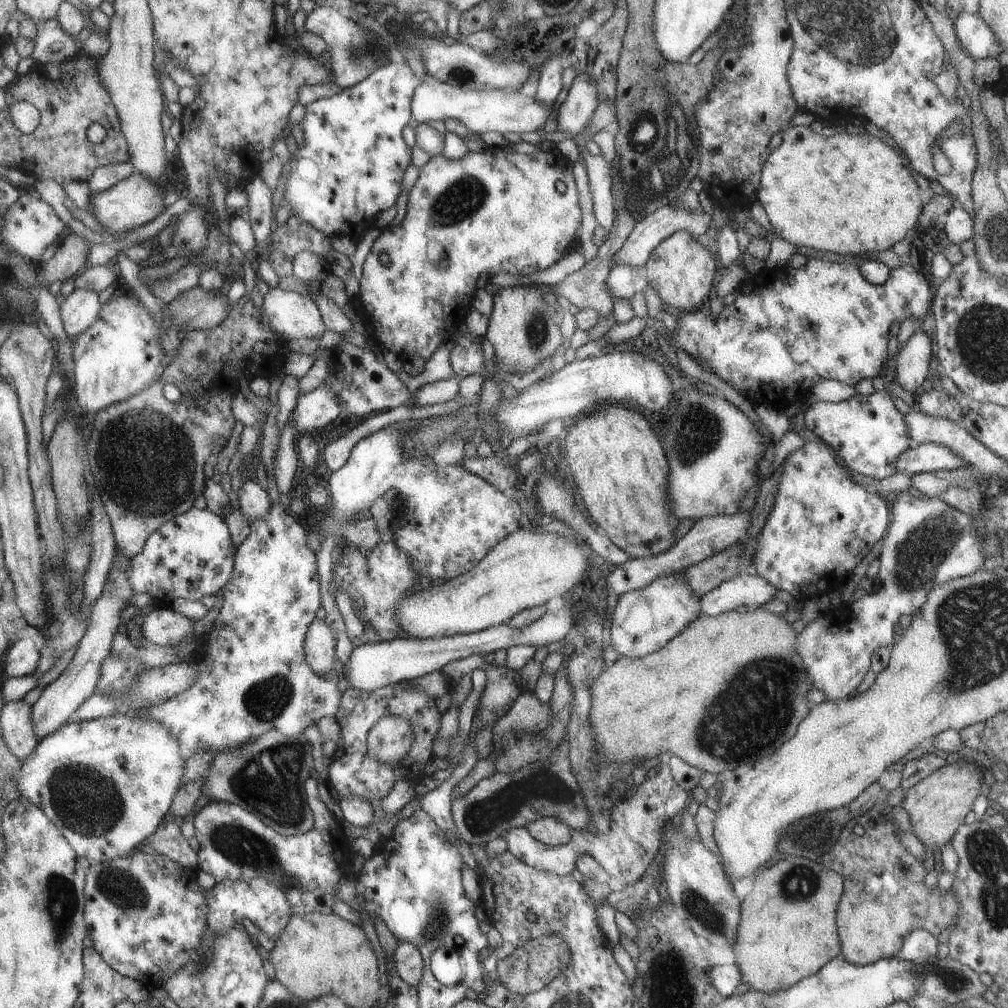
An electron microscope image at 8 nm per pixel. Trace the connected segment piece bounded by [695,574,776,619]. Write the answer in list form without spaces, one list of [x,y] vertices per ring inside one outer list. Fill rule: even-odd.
[[[757,574],[737,576],[699,598],[697,616],[717,616],[745,605],[750,610],[773,599],[775,588]]]

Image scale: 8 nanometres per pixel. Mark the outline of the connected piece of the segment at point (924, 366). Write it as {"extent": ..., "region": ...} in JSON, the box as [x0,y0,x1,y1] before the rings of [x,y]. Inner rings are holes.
{"extent":[892,327,932,390],"region":[[[917,327],[913,330],[909,339],[899,346],[892,366],[897,368],[897,382],[905,390],[915,390],[924,382],[929,370],[929,356],[932,342],[925,336],[926,333]]]}

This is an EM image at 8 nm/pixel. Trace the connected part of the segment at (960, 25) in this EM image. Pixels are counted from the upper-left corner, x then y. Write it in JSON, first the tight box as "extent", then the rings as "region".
{"extent":[952,13,1003,60],"region":[[[957,13],[952,23],[962,51],[973,60],[986,57],[995,59],[1003,51],[991,28],[980,15]]]}

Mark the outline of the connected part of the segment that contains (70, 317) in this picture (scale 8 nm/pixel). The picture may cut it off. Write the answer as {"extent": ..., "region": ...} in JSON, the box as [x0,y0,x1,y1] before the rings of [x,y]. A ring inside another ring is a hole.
{"extent":[61,288,101,340],"region":[[[87,288],[75,289],[61,304],[62,320],[67,335],[75,340],[95,324],[101,314],[99,292]]]}

